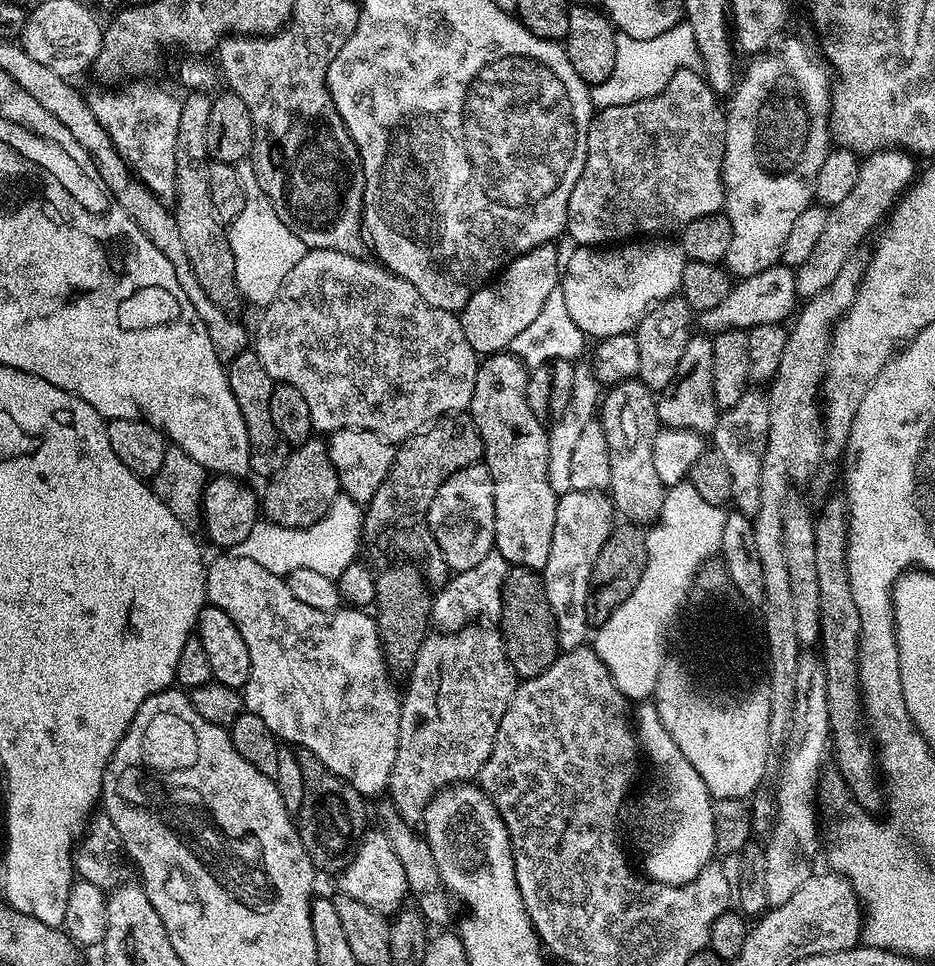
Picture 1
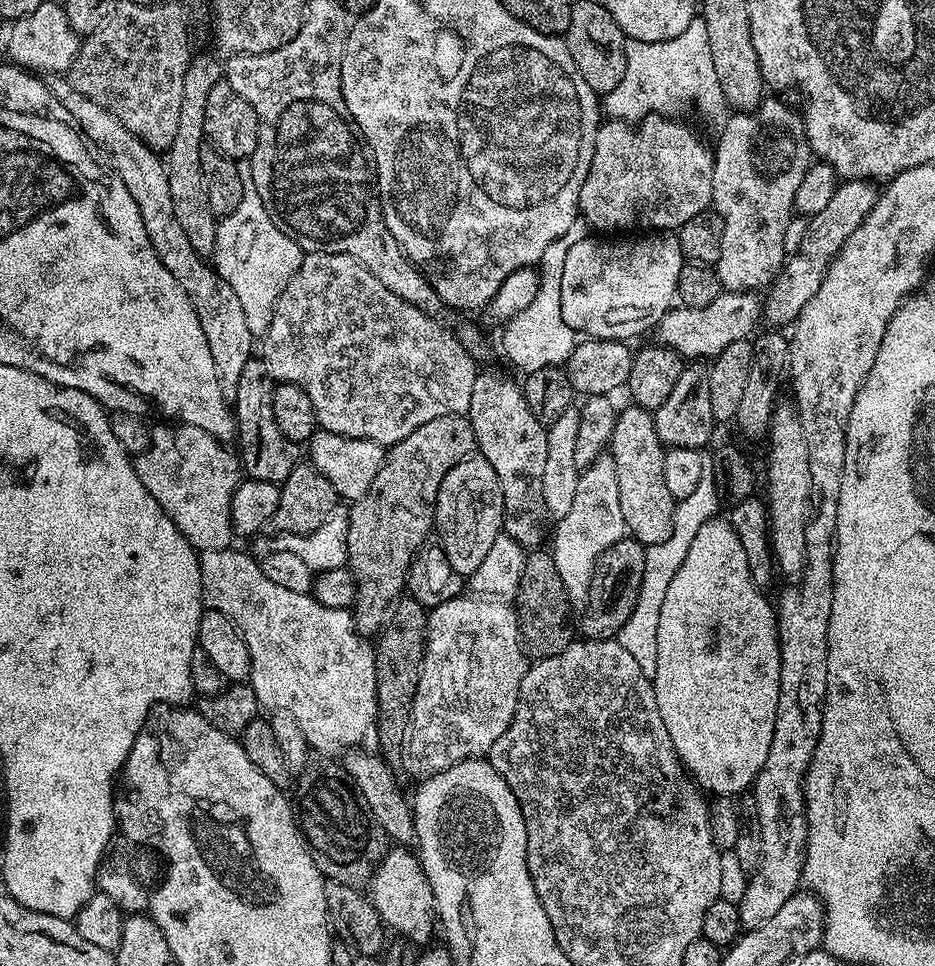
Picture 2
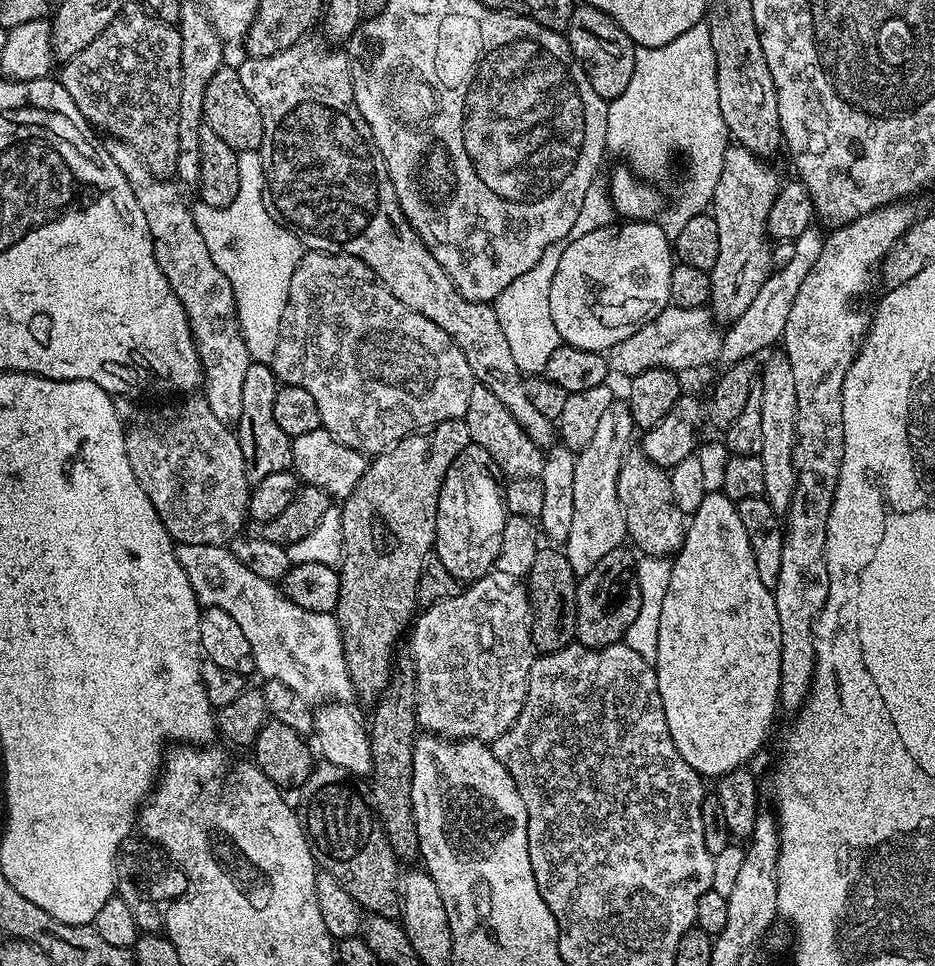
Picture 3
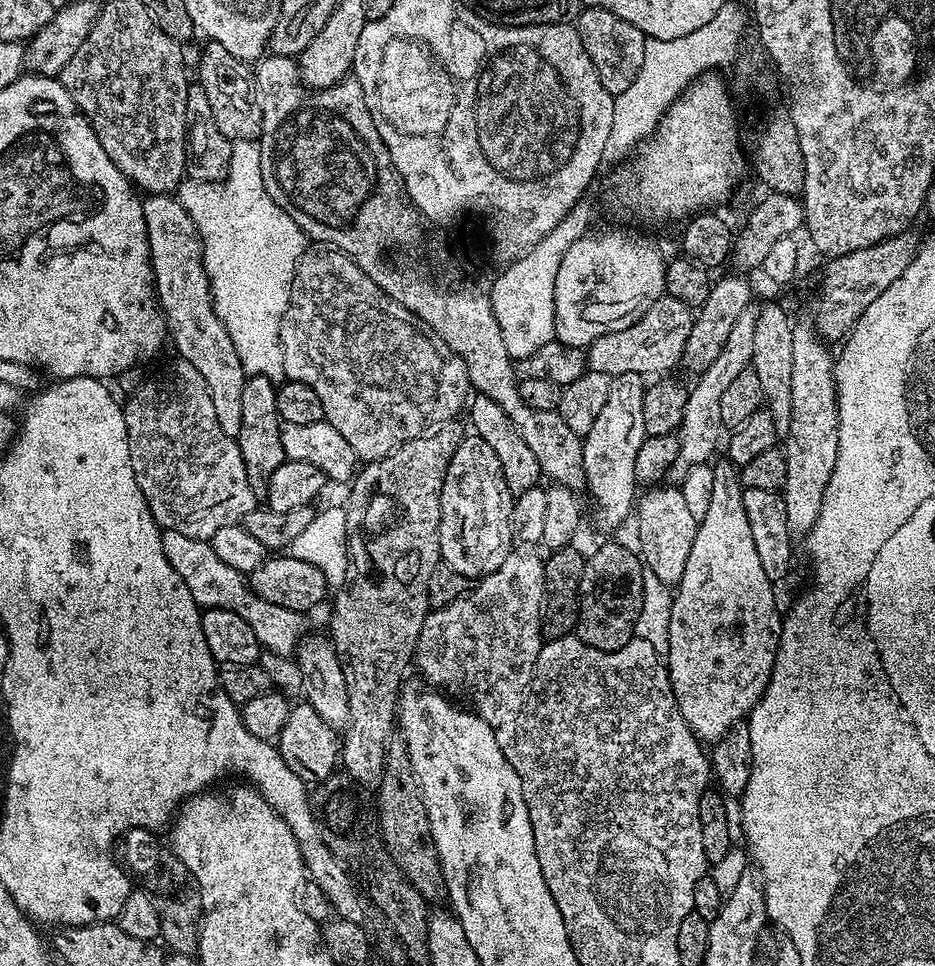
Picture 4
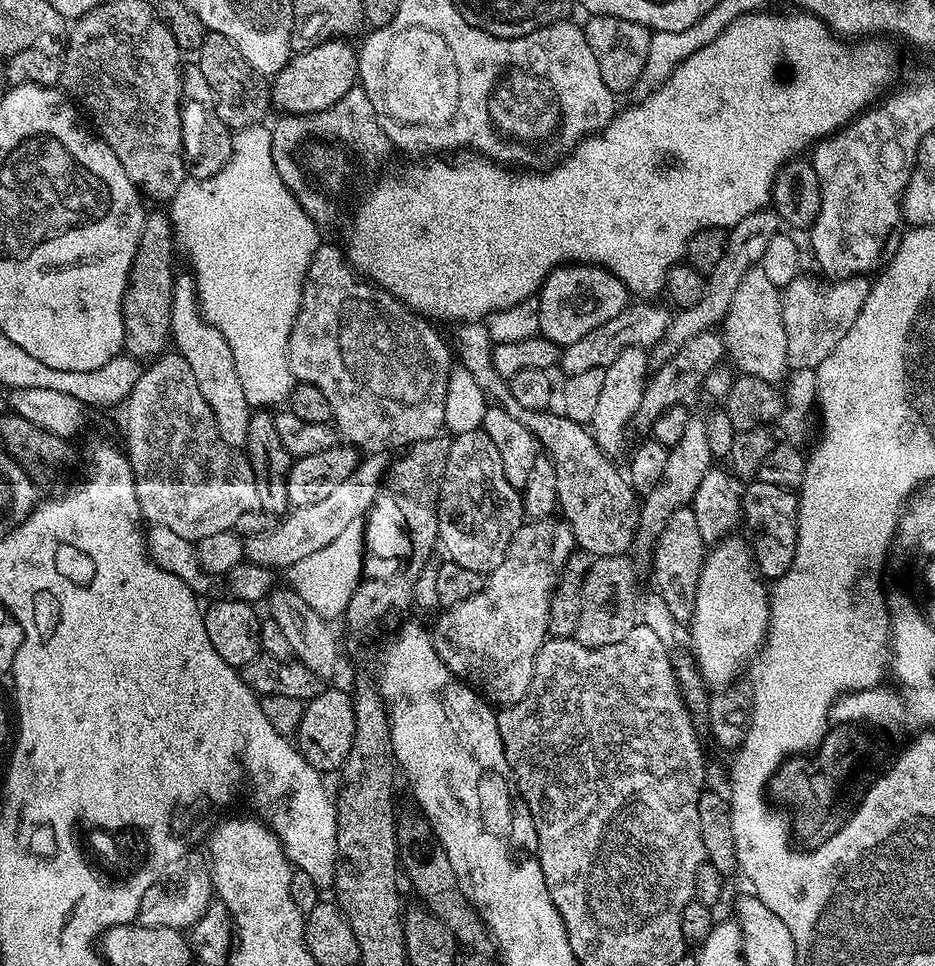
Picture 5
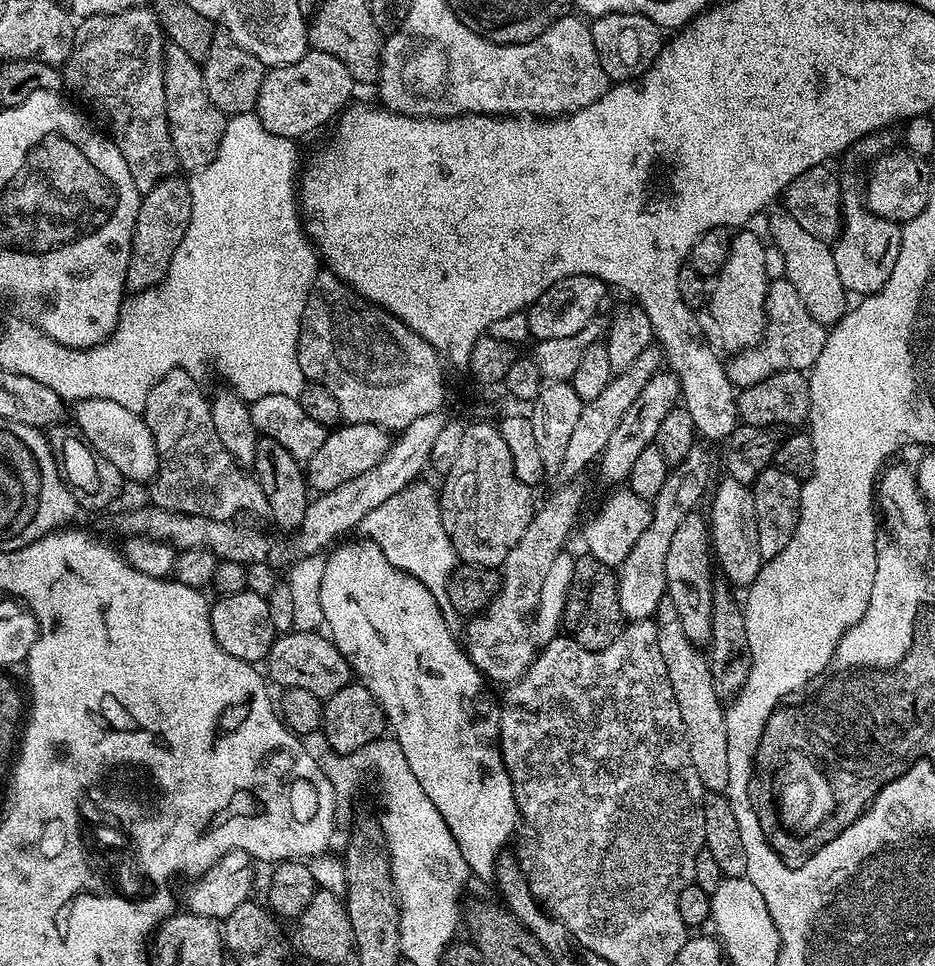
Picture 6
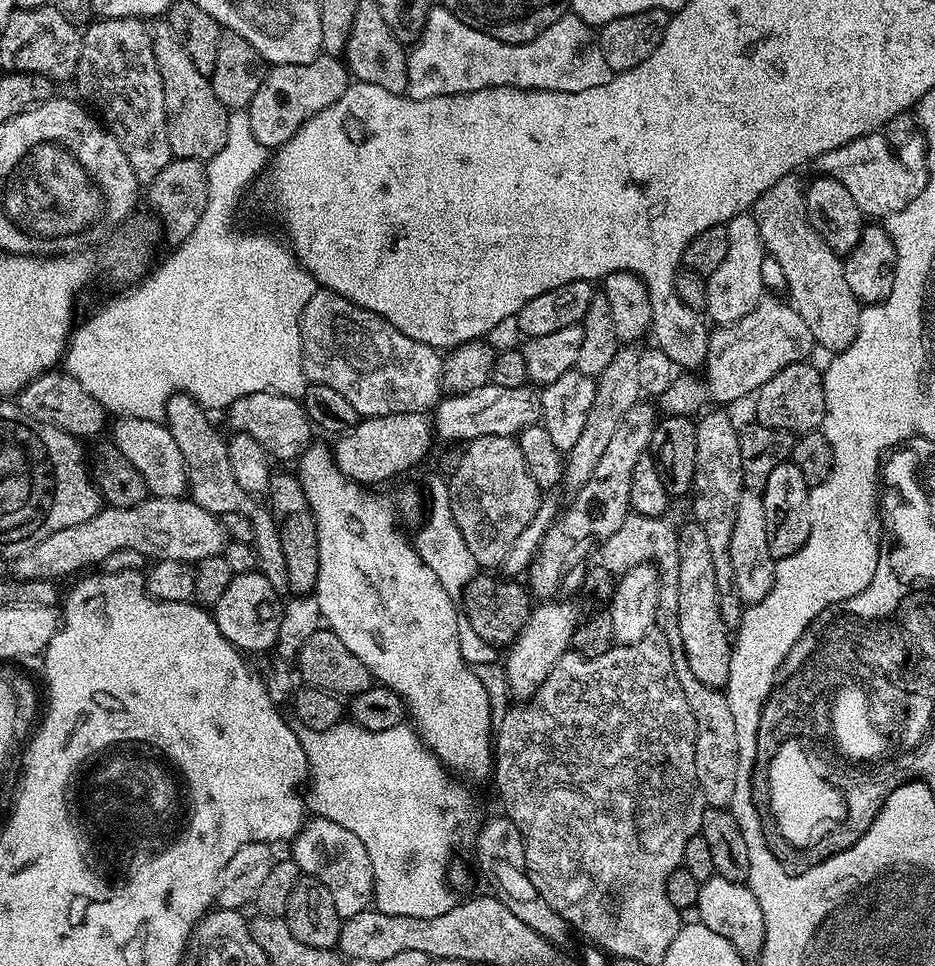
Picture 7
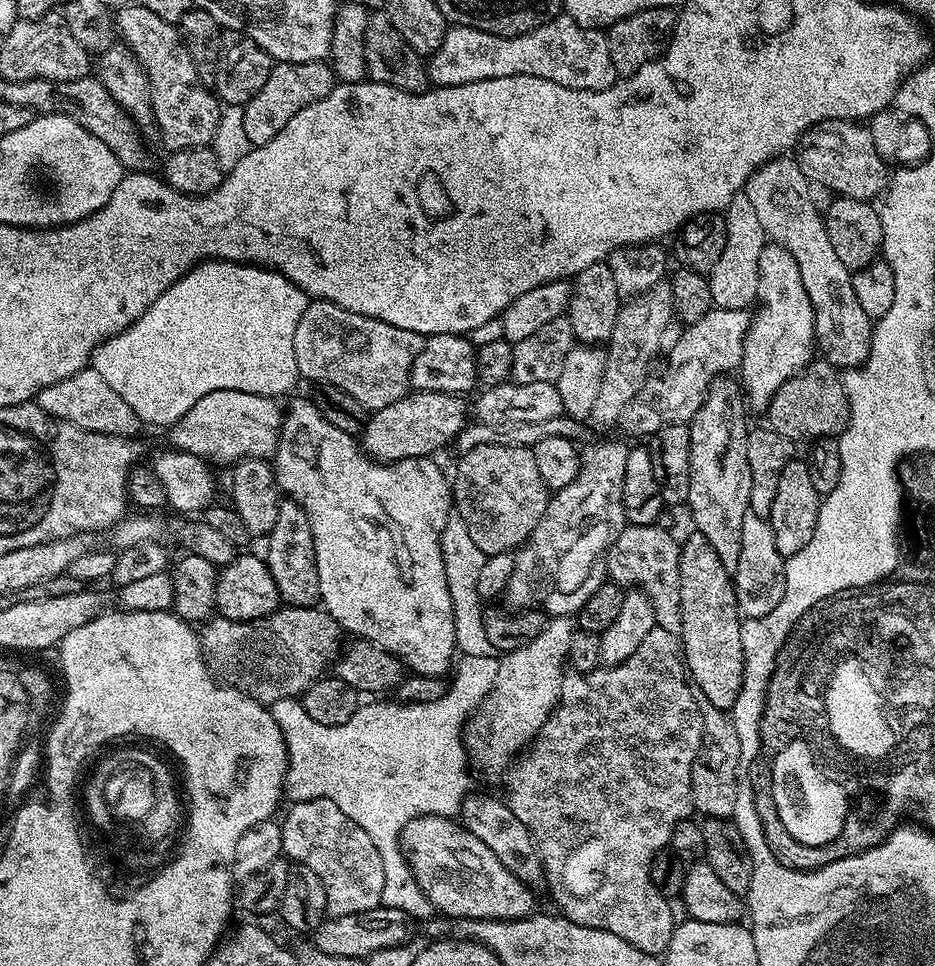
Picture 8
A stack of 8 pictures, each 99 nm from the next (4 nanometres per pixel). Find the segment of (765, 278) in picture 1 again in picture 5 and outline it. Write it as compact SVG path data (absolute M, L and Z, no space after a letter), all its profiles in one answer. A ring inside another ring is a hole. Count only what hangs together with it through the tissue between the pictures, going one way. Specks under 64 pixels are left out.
M632 302L628 307L621 310L610 322L602 322L602 326L594 326L590 334L582 334L578 342L570 342L563 345L560 353L559 371L564 371L565 377L574 374L583 374L585 370L594 370L595 368L609 368L622 354L622 350L627 348L641 348L643 350L651 349L653 344L658 343L666 334L668 323L670 321L670 312L664 308L659 308L656 302Z

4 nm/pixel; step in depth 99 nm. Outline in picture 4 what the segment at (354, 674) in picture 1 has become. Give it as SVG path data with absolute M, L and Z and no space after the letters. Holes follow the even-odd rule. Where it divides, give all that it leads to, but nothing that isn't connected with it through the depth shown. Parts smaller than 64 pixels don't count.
M169 528L161 531L162 550L166 553L166 562L174 566L178 578L186 582L186 590L194 594L194 602L201 609L221 608L234 610L244 621L250 622L250 630L254 630L254 638L258 638L261 649L265 653L291 657L295 653L301 639L300 631L304 628L305 617L294 610L286 610L286 606L274 606L274 602L266 602L266 598L258 598L248 584L245 573L234 570L234 566L222 562L218 554L214 554L211 543L198 538L186 538L186 534L178 534L178 530Z

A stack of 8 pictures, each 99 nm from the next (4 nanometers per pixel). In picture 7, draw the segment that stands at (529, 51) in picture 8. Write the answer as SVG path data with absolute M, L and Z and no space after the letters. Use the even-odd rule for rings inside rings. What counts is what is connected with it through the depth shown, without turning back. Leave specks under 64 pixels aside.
M434 6L429 10L420 36L411 45L408 52L408 90L406 95L415 100L438 98L439 96L457 96L474 90L487 88L526 88L528 90L550 90L551 92L577 92L590 90L590 86L602 86L611 82L614 73L606 66L606 58L602 58L602 46L593 25L582 22L582 18L566 14L554 22L554 26L546 26L538 38L525 44L507 44L498 38L490 38L490 34L482 34L482 30L474 30L466 26L450 10L442 6Z

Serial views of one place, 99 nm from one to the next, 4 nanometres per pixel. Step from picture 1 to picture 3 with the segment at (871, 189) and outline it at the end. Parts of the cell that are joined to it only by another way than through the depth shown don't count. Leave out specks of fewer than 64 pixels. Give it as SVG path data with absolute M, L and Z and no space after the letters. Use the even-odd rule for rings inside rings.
M816 226L807 228L802 230L798 239L791 241L792 257L781 268L779 265L772 275L766 278L766 282L762 282L762 290L758 290L758 295L742 313L742 318L727 325L720 343L721 365L737 364L740 360L759 357L759 352L767 353L773 346L781 343L786 330L786 318L790 318L790 306L794 306L794 298L802 287L802 281L805 280L806 274L810 274L814 262L818 262L818 254L822 254L825 233L819 230L821 231Z

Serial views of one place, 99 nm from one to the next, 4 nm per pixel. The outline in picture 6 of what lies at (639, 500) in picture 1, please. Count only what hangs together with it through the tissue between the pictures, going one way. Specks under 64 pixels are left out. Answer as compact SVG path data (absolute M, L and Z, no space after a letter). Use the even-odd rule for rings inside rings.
M699 511L682 518L678 531L670 542L670 551L666 554L666 599L674 602L674 610L678 610L678 619L682 622L682 630L686 630L686 638L697 646L709 643L711 636L712 585L714 575L714 556L710 551L710 524L700 517Z

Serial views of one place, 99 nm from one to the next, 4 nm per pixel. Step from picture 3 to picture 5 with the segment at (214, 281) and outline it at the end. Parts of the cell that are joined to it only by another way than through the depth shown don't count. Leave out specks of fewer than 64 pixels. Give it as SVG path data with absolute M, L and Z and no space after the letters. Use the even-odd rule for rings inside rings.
M191 274L175 277L170 322L175 351L182 358L186 358L186 362L190 362L190 371L198 382L198 390L202 390L202 398L206 398L206 406L210 406L210 414L214 414L214 422L218 426L218 434L222 434L222 442L226 442L226 446L231 448L243 449L254 409L246 402L246 393L242 391L230 342L226 342L226 338L222 338L219 330L200 312L200 300L196 296L196 277Z

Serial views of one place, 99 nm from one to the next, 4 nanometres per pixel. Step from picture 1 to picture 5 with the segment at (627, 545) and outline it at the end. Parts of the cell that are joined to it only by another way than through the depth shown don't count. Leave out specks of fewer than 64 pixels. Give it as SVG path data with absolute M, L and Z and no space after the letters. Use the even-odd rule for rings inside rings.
M625 555L593 559L586 581L583 582L582 610L579 611L574 637L582 646L601 648L622 642L622 638L626 638L626 634L636 627L640 616L640 593L636 572L628 559Z

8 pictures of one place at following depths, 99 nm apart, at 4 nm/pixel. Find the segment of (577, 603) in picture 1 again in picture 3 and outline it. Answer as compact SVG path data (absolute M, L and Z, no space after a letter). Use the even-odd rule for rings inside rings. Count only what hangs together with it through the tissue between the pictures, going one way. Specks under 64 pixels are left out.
M614 402L606 414L602 414L594 438L590 438L590 446L586 446L576 457L574 519L570 525L570 534L563 541L562 551L577 577L586 575L600 558L625 543L628 531L618 498L618 470L633 447L632 432L634 425L627 403Z

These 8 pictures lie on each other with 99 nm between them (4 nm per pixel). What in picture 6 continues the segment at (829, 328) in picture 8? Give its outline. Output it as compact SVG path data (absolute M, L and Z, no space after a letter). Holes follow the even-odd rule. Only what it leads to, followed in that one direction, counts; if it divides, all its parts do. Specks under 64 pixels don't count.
M779 210L768 220L768 232L784 259L783 275L798 290L798 298L806 305L819 324L831 326L845 319L849 311L849 297L842 286L842 278L838 278L838 266L834 266L834 254L825 241L814 238L814 234L802 230L798 222L786 210Z

